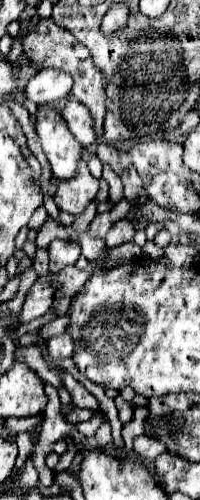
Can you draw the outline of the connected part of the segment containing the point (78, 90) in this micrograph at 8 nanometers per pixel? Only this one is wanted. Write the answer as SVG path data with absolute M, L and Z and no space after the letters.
M41 19L37 23L37 27L23 37L23 55L37 69L53 67L53 69L65 71L65 73L69 73L73 77L73 91L71 93L79 103L83 103L91 111L93 129L101 139L103 119L105 119L105 79L103 79L103 73L93 65L87 47L81 45L67 29L61 29L59 25L55 25L51 19Z

